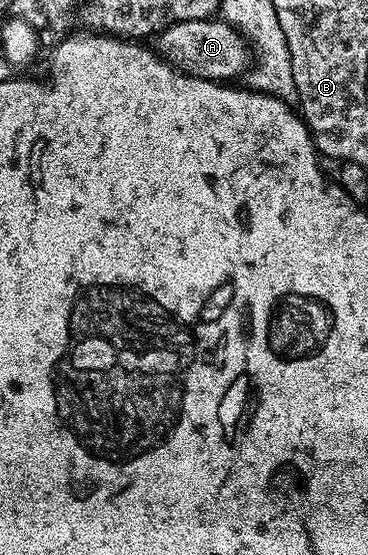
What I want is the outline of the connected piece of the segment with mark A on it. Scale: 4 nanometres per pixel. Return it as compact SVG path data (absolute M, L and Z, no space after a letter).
M223 19L175 21L172 25L165 25L155 40L155 48L169 65L181 73L203 77L205 81L227 82L232 79L228 77L245 68L250 55L244 37Z

